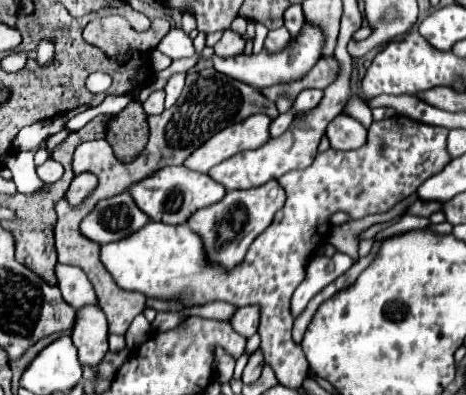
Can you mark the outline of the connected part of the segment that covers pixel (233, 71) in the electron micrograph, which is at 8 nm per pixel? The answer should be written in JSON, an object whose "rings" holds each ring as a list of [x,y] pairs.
{"rings":[[[304,23],[298,37],[294,37],[278,53],[268,53],[266,49],[262,49],[262,53],[258,53],[258,55],[254,55],[254,53],[250,53],[250,55],[242,53],[242,55],[234,55],[234,57],[212,55],[212,63],[220,73],[226,73],[228,77],[238,79],[246,85],[252,85],[254,89],[264,89],[264,87],[270,87],[276,83],[290,83],[290,81],[298,81],[300,77],[304,77],[320,61],[324,45],[326,45],[326,33],[318,25]]]}

